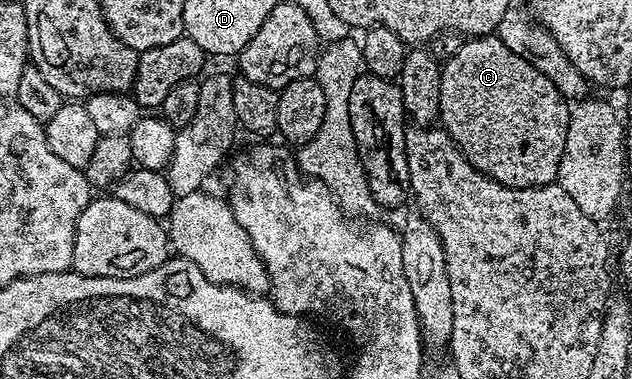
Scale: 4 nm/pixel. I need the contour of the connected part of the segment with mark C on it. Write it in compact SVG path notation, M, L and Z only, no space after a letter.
M496 34L469 37L441 68L440 126L487 177L508 187L557 182L569 128L570 104L539 69L503 45Z

